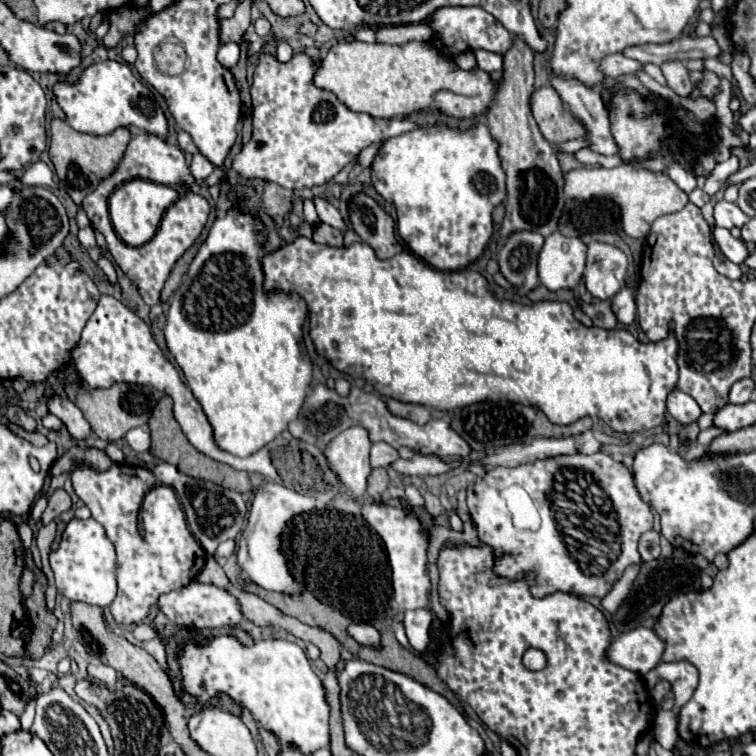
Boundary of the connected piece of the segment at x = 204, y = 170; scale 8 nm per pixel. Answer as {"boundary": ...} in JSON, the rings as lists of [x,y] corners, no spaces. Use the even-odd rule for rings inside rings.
{"boundary":[[[200,152],[192,156],[192,176],[196,178],[198,184],[202,184],[212,174],[212,170],[214,170],[214,164],[208,158],[204,158]]]}

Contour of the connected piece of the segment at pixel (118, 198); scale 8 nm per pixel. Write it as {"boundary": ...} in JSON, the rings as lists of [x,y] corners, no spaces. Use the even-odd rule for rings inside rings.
{"boundary":[[[132,180],[128,184],[122,184],[112,196],[110,196],[110,220],[116,230],[116,234],[130,246],[142,246],[146,244],[162,220],[166,208],[172,206],[178,198],[178,192],[170,186],[160,186],[150,180]]]}

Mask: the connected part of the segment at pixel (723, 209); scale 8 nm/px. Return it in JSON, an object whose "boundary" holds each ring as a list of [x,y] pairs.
{"boundary":[[[720,200],[714,208],[714,218],[716,218],[716,226],[722,226],[722,228],[742,228],[750,218],[738,208],[738,204],[732,204],[732,202],[726,202],[726,200]]]}

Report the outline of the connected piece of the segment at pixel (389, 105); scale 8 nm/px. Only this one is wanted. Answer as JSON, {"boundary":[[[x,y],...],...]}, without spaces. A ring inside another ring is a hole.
{"boundary":[[[364,42],[334,44],[314,74],[314,86],[336,94],[336,98],[352,112],[366,112],[374,118],[398,118],[404,114],[418,114],[420,110],[440,110],[454,118],[474,118],[492,104],[492,92],[496,90],[496,84],[484,70],[476,68],[474,72],[466,72],[452,60],[444,60],[444,56],[428,42],[408,42],[404,46]]]}

